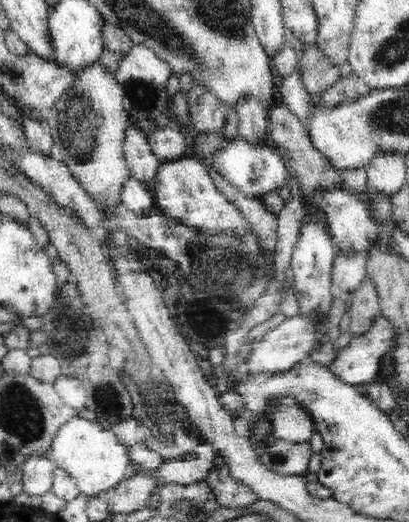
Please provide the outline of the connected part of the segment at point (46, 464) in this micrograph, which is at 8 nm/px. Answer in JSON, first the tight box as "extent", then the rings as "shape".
{"extent":[18,456,56,497],"shape":[[[50,456],[29,457],[27,466],[23,467],[23,472],[18,475],[23,491],[38,497],[51,492],[55,470],[56,466]]]}

